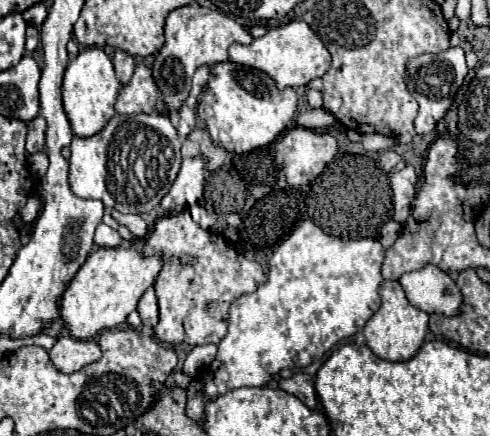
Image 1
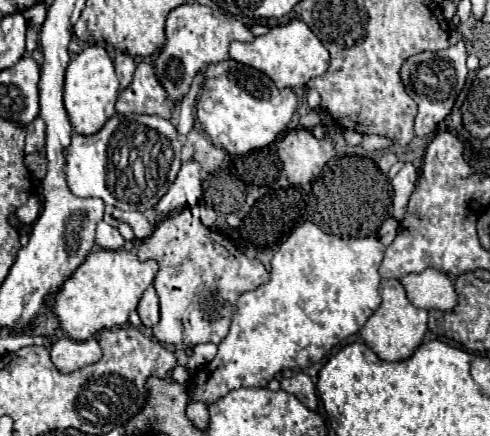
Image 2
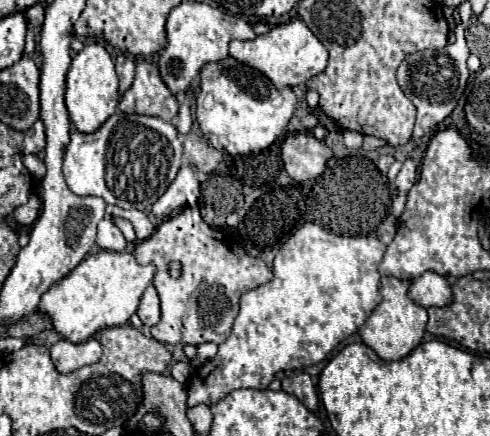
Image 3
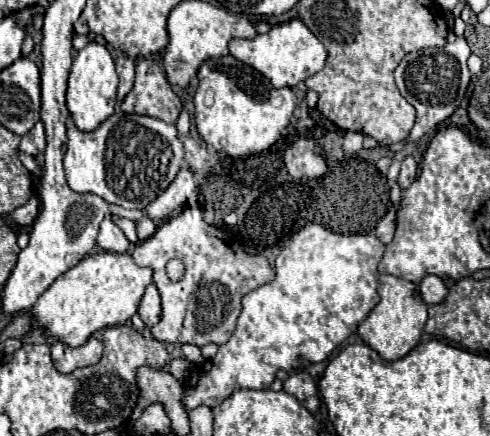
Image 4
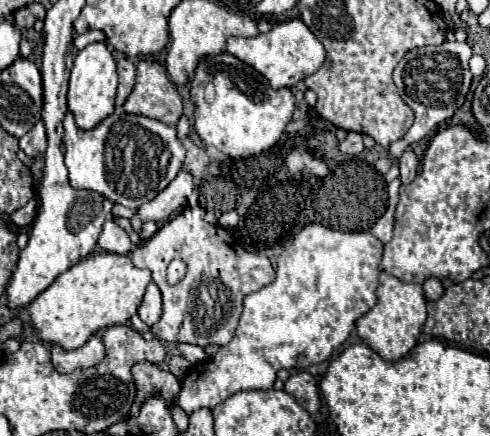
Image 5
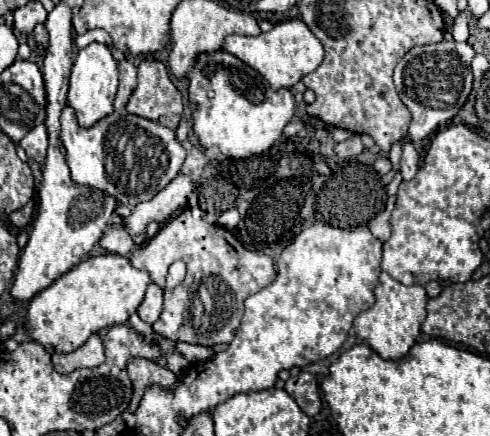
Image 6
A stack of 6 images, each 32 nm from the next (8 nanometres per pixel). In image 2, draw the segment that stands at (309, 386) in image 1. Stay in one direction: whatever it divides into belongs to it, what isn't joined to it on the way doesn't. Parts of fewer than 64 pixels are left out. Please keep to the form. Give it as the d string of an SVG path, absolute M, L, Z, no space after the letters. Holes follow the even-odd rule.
M296 374L292 378L284 378L282 390L288 394L294 394L306 408L316 410L318 408L318 396L316 396L316 386L308 374Z

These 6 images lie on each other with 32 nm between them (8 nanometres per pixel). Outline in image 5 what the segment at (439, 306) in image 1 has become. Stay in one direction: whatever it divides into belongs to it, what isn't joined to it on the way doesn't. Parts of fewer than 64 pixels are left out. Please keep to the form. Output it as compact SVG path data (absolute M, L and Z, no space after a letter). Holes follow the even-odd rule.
M436 278L426 280L422 288L424 288L424 294L426 294L426 298L428 298L428 300L436 300L436 296L440 296L440 292L444 292L442 282L440 282L440 280L436 280Z

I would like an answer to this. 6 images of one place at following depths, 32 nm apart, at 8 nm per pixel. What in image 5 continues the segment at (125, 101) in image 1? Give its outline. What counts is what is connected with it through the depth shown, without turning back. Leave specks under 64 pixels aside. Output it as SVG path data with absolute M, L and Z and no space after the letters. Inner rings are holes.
M142 60L136 66L136 86L124 110L176 126L182 116L182 98L160 62Z

